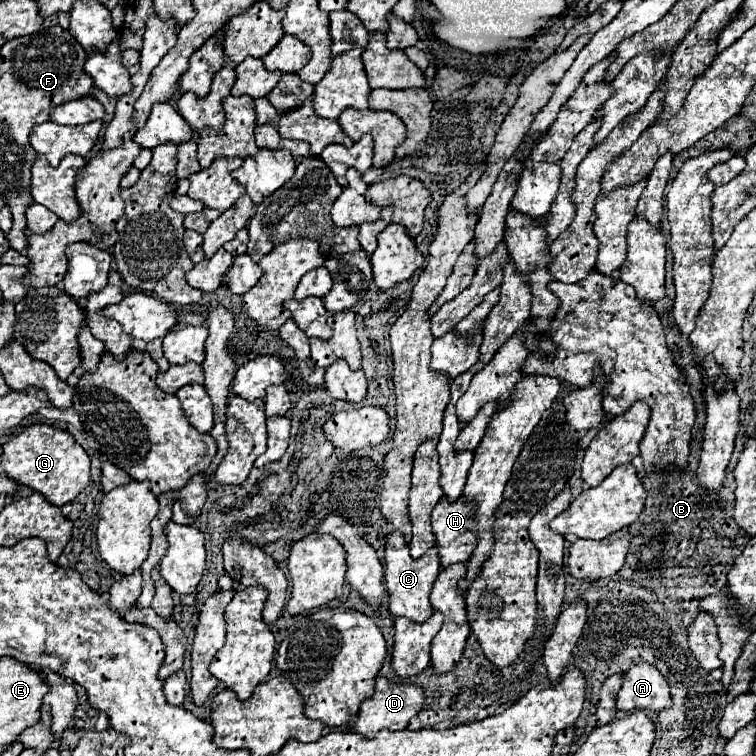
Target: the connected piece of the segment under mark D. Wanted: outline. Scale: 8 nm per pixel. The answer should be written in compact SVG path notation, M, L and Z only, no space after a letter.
M384 675L376 677L376 691L372 699L366 699L360 707L360 713L356 715L356 723L350 725L354 733L366 735L372 739L380 729L390 729L390 731L402 731L408 727L408 721L422 709L424 705L424 691L420 685L414 683L396 683L386 679Z

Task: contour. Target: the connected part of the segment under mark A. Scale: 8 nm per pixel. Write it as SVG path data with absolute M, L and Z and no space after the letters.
M638 663L622 675L622 689L616 697L616 705L620 711L662 711L672 707L670 687L658 669L648 663Z

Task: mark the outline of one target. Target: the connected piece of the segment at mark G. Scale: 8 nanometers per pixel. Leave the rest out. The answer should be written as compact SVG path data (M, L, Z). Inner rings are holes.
M38 423L4 443L2 449L2 467L6 475L12 481L42 493L46 499L50 499L52 505L62 507L64 503L74 501L90 481L90 457L82 445L76 443L74 437L64 429Z

